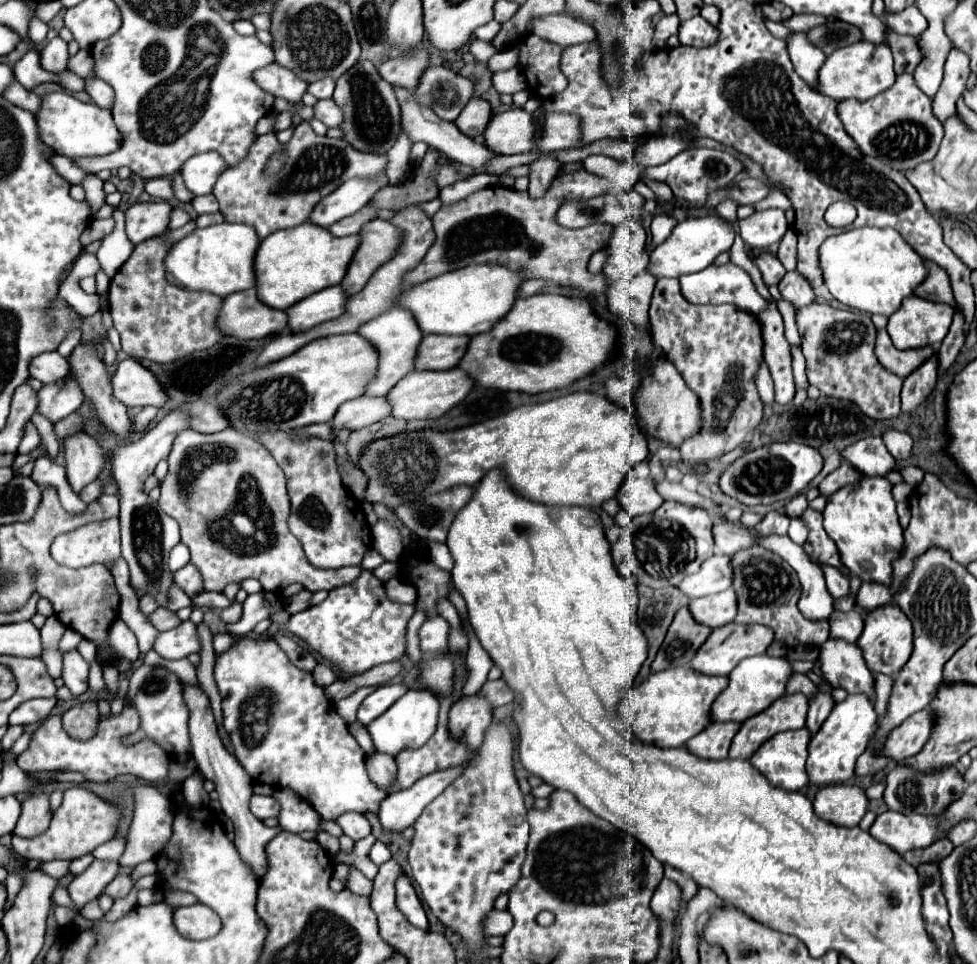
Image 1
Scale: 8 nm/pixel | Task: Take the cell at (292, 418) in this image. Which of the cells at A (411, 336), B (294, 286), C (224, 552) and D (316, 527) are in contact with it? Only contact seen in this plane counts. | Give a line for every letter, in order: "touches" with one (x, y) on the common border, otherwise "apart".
A: touches (378, 357)
B: apart
C: touches (241, 432)
D: touches (276, 430)

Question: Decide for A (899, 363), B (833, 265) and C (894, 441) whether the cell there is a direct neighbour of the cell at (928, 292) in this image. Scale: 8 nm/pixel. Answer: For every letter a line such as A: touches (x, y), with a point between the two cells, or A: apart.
A: apart
B: touches (924, 277)
C: apart

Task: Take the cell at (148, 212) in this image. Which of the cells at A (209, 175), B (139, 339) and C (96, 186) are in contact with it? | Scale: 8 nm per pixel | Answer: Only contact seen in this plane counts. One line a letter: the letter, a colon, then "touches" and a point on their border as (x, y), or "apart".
A: apart
B: touches (150, 237)
C: apart

